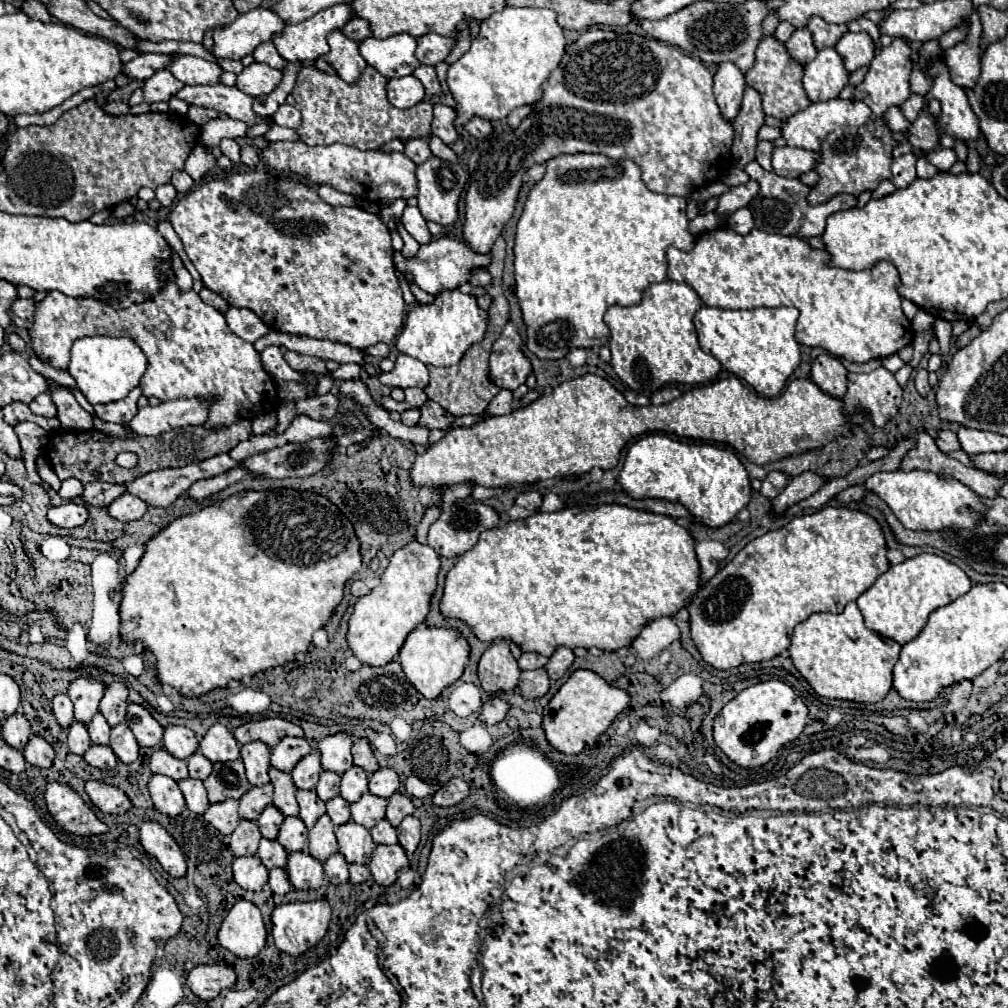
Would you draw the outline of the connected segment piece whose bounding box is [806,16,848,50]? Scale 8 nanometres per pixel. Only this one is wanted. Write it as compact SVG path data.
M814 16L806 28L812 32L812 40L816 44L816 50L826 48L826 46L834 46L840 40L840 36L846 34L846 30L848 30L846 24L828 24L818 16Z

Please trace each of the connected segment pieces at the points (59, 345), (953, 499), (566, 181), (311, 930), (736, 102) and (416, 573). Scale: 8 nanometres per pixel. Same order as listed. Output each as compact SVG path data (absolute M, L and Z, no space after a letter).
M168 282L164 290L160 290L156 296L142 304L134 304L126 310L114 310L104 302L98 302L94 298L70 298L64 296L62 292L48 292L48 296L36 304L36 314L34 314L34 326L30 330L32 338L32 348L42 358L44 362L52 364L54 368L68 368L70 360L70 348L74 340L84 338L84 336L128 336L132 338L144 352L148 360L148 368L144 376L140 378L140 388L146 398L158 398L160 402L176 400L176 398L200 398L200 400L210 400L210 412L208 420L204 422L206 428L218 430L222 426L234 424L236 420L252 420L260 414L274 412L280 408L280 398L278 398L278 386L274 378L264 370L260 352L254 350L254 346L240 336L236 336L226 320L224 314L214 310L212 306L204 304L200 296L194 290L180 292L174 282Z
M876 472L866 482L864 488L880 496L896 518L910 530L942 530L942 528L974 528L982 522L982 512L986 506L978 496L960 484L958 480L944 480L932 472Z
M572 154L572 156L556 156L546 162L546 174L540 182L532 186L528 192L524 212L516 226L516 242L514 242L514 292L520 302L522 318L526 324L526 346L532 354L536 354L540 360L556 360L564 358L572 348L594 348L604 346L610 340L610 330L604 324L604 314L610 306L632 306L638 304L642 298L642 292L654 284L666 280L666 248L676 246L680 250L692 250L694 248L694 236L688 230L688 218L686 218L686 200L680 196L664 196L656 194L646 188L646 184L640 178L640 168L632 160L612 160L602 154Z
M326 900L282 904L272 912L272 938L280 952L300 956L316 946L330 922L330 904Z
M724 62L718 66L718 72L714 76L714 96L724 120L732 122L736 118L742 104L744 88L746 80L736 64Z
M416 540L408 542L404 548L396 550L388 568L382 574L380 586L376 586L370 594L358 598L354 604L354 612L348 620L346 642L352 654L366 666L384 666L392 662L406 636L424 622L428 614L428 602L432 592L436 590L436 576L440 570L438 554Z

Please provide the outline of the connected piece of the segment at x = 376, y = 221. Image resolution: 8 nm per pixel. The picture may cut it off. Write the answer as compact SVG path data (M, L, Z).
M252 170L252 172L244 172L244 174L232 174L224 180L212 180L202 184L200 188L188 192L186 196L182 196L176 206L170 212L170 224L174 226L176 234L182 240L184 252L188 254L190 262L196 266L196 270L202 276L202 282L206 288L210 288L212 292L220 294L230 306L238 306L238 308L248 308L252 312L256 312L262 320L266 320L264 324L268 328L280 330L280 332L288 332L288 334L298 334L298 336L308 336L308 338L322 338L322 340L332 340L332 342L340 342L358 350L364 350L372 344L378 342L386 342L390 344L402 324L404 324L404 312L406 312L406 304L402 300L402 290L396 278L396 270L394 270L394 248L392 248L392 240L390 240L390 230L380 222L380 218L376 214L368 214L358 206L330 206L326 202L320 200L320 196L316 194L316 190L312 190L310 186L302 184L302 182L294 182L290 178L276 178L270 172L260 172L260 170Z

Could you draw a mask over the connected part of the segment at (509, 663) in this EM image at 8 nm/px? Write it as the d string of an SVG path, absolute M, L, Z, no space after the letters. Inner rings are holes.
M494 642L478 662L478 680L486 692L516 688L520 680L518 662L512 658L508 642Z

